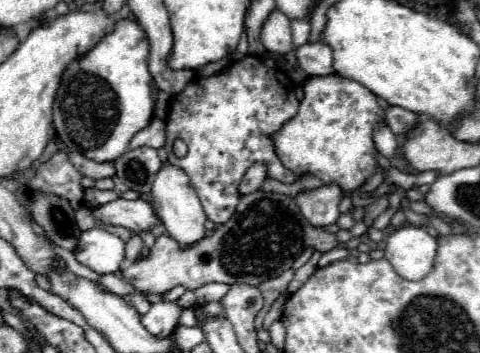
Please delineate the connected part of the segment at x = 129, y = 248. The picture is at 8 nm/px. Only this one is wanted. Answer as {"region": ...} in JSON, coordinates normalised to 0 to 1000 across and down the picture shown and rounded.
{"region":[[[277,657],[273,663],[273,674],[265,680],[265,691],[260,691],[260,714],[265,714],[265,737],[269,742],[277,742],[277,737],[285,737],[290,731],[290,720],[294,720],[294,703],[298,703],[302,691],[298,691],[298,680],[294,680],[294,663],[290,657]]]}

